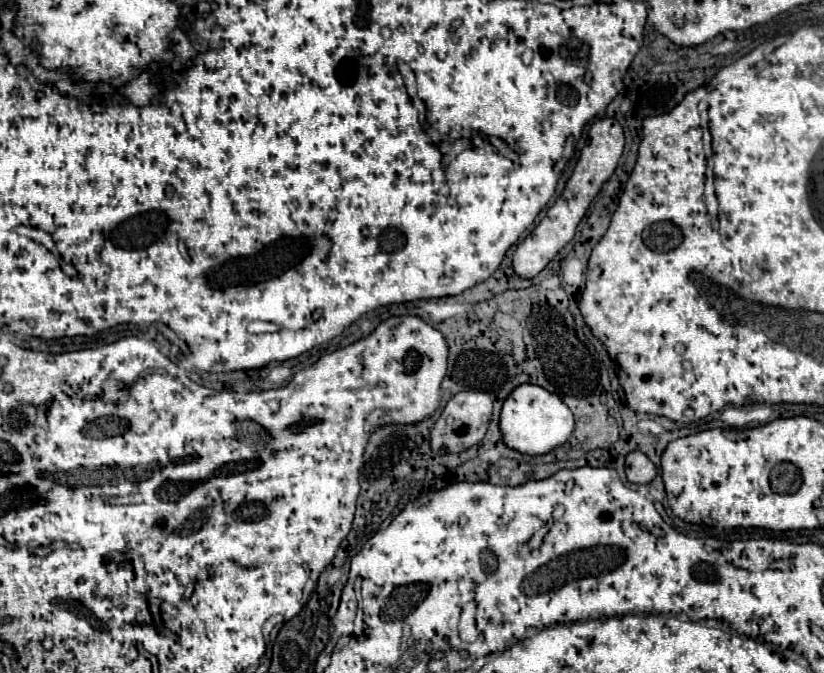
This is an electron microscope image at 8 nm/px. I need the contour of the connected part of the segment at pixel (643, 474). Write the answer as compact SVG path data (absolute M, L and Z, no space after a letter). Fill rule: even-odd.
M633 451L627 455L625 473L627 473L629 483L649 483L657 475L657 469L647 459L647 455L643 455L641 451Z

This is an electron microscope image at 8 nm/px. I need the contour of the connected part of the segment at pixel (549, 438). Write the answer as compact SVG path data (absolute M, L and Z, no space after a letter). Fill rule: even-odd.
M519 385L503 403L499 431L501 431L503 443L509 449L515 449L529 457L547 455L549 451L561 447L573 433L573 413L557 395L551 395L543 387Z

